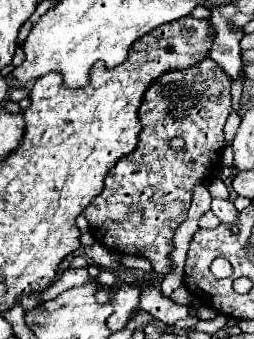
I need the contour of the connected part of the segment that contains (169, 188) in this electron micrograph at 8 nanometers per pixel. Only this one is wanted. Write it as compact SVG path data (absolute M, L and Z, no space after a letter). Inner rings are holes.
M205 57L203 61L199 61L189 69L175 69L163 73L149 85L147 93L143 95L143 103L139 107L139 121L143 129L139 133L137 147L133 149L133 153L117 161L117 165L107 175L103 193L95 197L91 205L87 205L87 209L83 211L85 219L89 221L89 231L99 243L103 243L107 249L115 253L149 259L153 263L153 269L163 276L169 272L171 265L168 257L173 249L171 239L175 229L187 215L193 197L193 187L199 185L201 181L209 183L211 179L219 177L219 159L225 149L223 127L231 113L231 83L233 79L223 69L219 69L219 65L215 65L215 61ZM175 77L203 77L203 81L191 81L199 97L191 97L191 93L187 93L187 85L183 85L183 93L179 93L179 89L167 89L167 85L175 85ZM175 137L181 137L185 141L183 151L171 147L171 139Z

